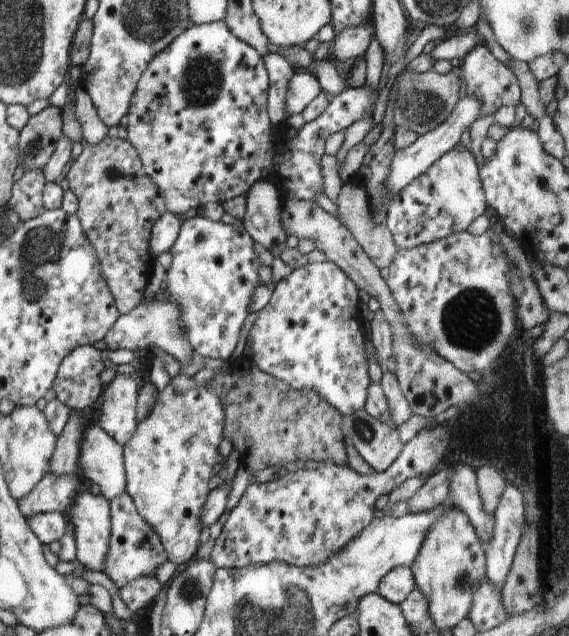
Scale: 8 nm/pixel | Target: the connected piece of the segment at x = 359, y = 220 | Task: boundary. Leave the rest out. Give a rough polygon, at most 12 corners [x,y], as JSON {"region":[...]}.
{"region":[[342,183],[339,224],[381,270],[398,246],[385,223],[375,223],[365,189]]}

